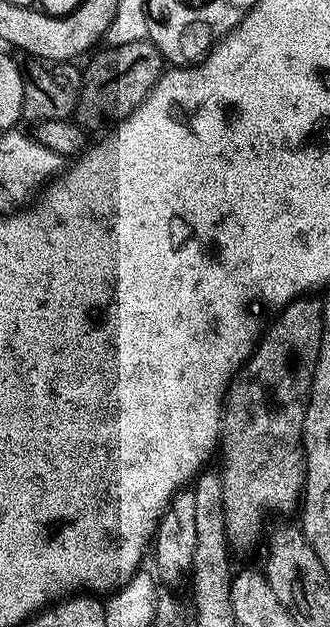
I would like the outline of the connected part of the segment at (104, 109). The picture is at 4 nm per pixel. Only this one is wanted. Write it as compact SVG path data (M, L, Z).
M149 38L128 45L107 46L105 50L99 50L99 55L81 72L81 86L72 119L86 133L101 132L131 115L146 100L164 70L162 55Z

